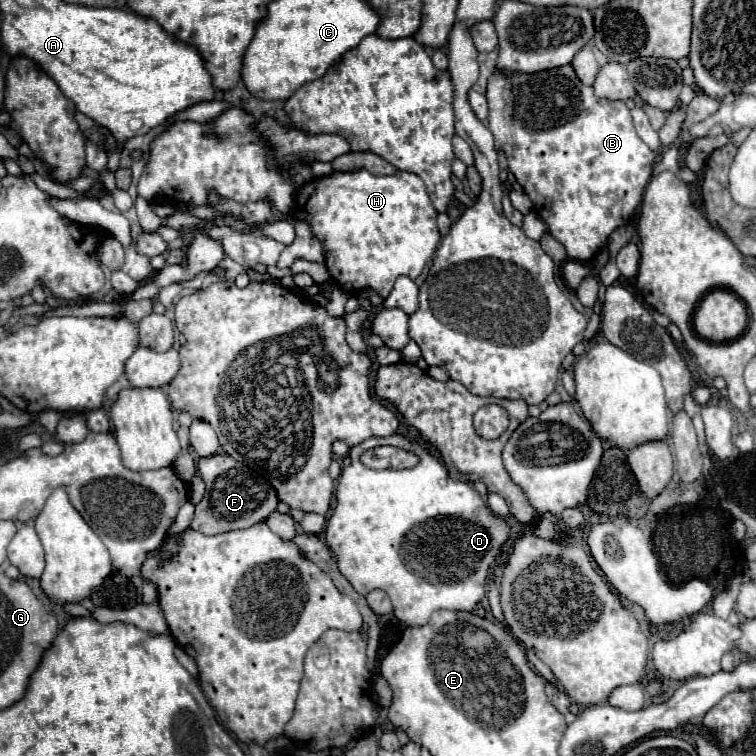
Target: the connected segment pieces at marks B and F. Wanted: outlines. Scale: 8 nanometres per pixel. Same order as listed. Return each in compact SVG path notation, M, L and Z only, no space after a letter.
M570 64L560 66L560 68L554 68L554 70L532 72L532 74L502 72L502 70L496 68L496 70L492 72L492 76L488 78L486 98L488 98L488 106L490 106L488 128L490 128L490 132L494 134L496 148L502 148L502 150L506 152L508 168L510 168L510 172L516 176L518 184L524 188L526 196L532 200L536 214L548 224L550 234L552 234L558 242L564 244L570 260L576 260L576 262L588 262L588 260L592 260L592 256L594 256L600 248L604 248L604 246L608 244L608 236L610 236L616 228L624 226L639 208L642 202L644 188L648 186L648 182L650 182L650 178L652 178L652 168L654 168L654 162L656 162L656 154L638 138L638 134L636 134L636 130L634 130L634 124L632 124L630 110L628 110L626 104L620 102L620 100L604 100L604 98L598 98L590 86L584 86L584 84L578 80L578 76L576 76L576 72L574 72L574 68L572 68Z
M214 454L210 458L200 458L198 474L206 482L206 494L202 502L196 506L196 514L190 524L192 530L198 530L202 534L222 534L230 530L242 530L266 520L268 514L276 510L278 498L272 486L268 486L268 482L260 474L248 470L248 466L236 462L228 454Z

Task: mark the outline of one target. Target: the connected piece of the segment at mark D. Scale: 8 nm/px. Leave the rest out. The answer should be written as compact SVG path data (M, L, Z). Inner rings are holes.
M400 434L388 436L388 438L368 438L368 440L364 440L362 444L354 446L354 448L350 450L350 460L352 460L352 464L350 464L348 468L344 468L342 474L340 474L340 478L338 478L336 506L334 506L334 510L332 510L332 516L330 516L328 522L326 522L326 532L324 532L324 534L326 534L326 544L332 546L332 552L336 554L338 570L348 578L348 582L354 586L354 590L356 590L358 594L362 594L362 596L366 596L366 594L372 592L372 590L382 590L382 592L386 592L388 598L392 600L396 618L398 618L402 624L406 624L406 626L424 626L424 624L428 624L432 612L436 612L436 610L472 612L472 610L480 604L480 600L486 596L488 570L494 566L494 562L496 562L496 558L498 558L498 554L500 554L500 550L502 550L502 544L510 538L510 524L508 524L504 518L496 516L468 482L464 482L464 480L454 480L454 478L448 474L446 466L444 466L440 460L436 460L436 458L428 452L428 448L422 446L422 444L418 444L416 440L408 440L408 438L400 436ZM394 442L400 442L402 448L416 452L418 458L420 458L420 464L414 466L414 468L408 468L408 470L370 470L370 468L366 468L366 466L360 462L360 448L374 448L374 446L382 446L382 444L394 446Z

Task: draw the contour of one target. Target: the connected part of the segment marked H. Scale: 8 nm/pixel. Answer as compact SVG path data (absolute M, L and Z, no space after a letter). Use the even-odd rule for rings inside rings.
M368 170L332 172L296 190L292 218L310 224L324 242L326 266L332 278L348 292L374 290L386 298L398 276L418 278L432 258L440 232L424 182L410 172L374 176Z

